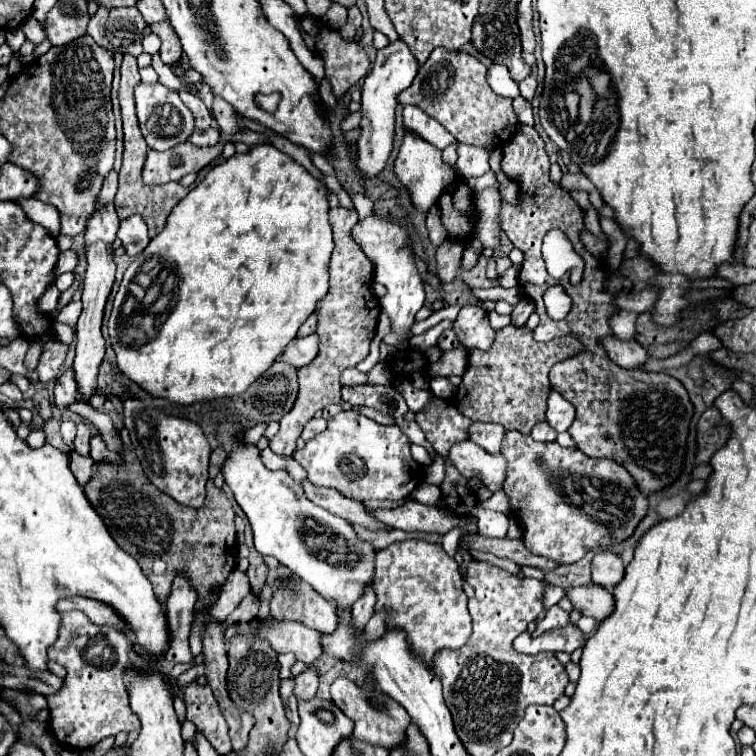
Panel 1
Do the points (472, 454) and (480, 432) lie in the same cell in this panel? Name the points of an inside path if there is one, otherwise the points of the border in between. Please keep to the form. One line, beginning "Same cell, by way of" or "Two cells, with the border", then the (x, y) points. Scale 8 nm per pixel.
Two cells, with the border (470, 440), (473, 441), (473, 443), (479, 445), (479, 447), (482, 447), (485, 451), (488, 451), (489, 453), (499, 454), (501, 452)

